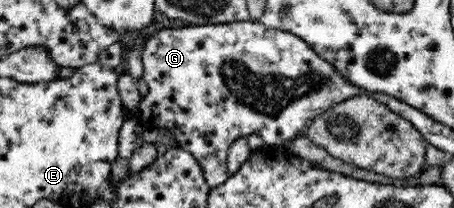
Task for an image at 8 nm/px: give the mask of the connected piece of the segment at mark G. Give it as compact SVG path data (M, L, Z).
M253 18L247 21L220 23L209 25L183 25L170 26L168 28L161 28L154 32L151 37L146 40L142 49L142 63L144 74L142 78L147 83L148 93L142 98L138 107L140 115L138 120L140 124L146 129L165 128L173 134L177 140L178 146L188 151L200 163L201 169L204 171L204 176L209 187L214 188L220 186L230 175L227 172L228 153L232 143L239 138L247 138L251 133L260 135L266 143L267 147L276 147L281 149L285 141L292 140L298 136L299 131L303 131L305 127L327 111L332 105L344 102L346 99L362 94L361 89L345 81L341 74L337 73L337 69L326 62L319 56L311 47L309 43L305 43L303 39L286 31L277 31L275 28L267 27L260 21Z

